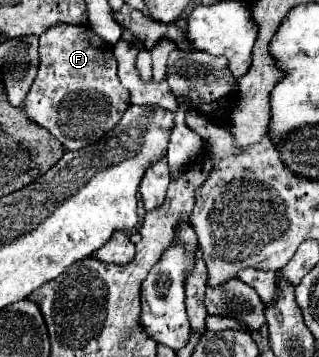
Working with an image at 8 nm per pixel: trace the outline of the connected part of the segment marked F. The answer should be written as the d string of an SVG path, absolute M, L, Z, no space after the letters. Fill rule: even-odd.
M56 24L40 36L40 68L26 96L24 112L30 120L50 130L52 136L56 136L66 150L78 150L82 146L88 146L94 138L100 138L102 134L112 130L128 106L130 90L126 90L118 82L112 48L108 42L102 42L102 38L98 38L98 34L94 34L90 26Z

